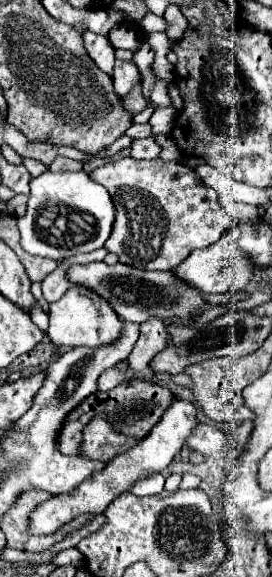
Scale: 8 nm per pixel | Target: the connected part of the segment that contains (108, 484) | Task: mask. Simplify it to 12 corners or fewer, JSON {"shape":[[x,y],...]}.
{"shape":[[176,399],[146,439],[72,493],[42,501],[30,535],[102,513],[134,483],[164,471],[200,421]]}

